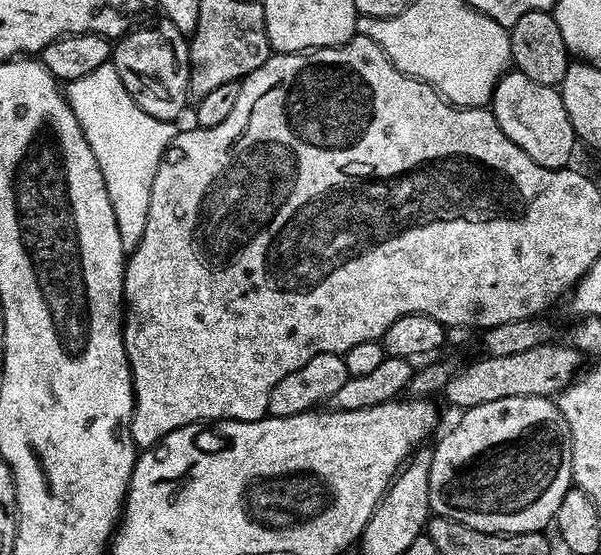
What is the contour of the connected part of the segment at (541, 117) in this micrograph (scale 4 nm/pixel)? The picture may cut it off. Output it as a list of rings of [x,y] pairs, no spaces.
[[[511,69],[496,84],[492,113],[504,136],[528,152],[536,164],[549,170],[560,170],[571,165],[570,157],[576,145],[574,129],[572,120],[568,120],[568,111],[564,109],[562,95],[555,87],[536,84],[536,80],[528,80],[528,76],[519,70]]]

